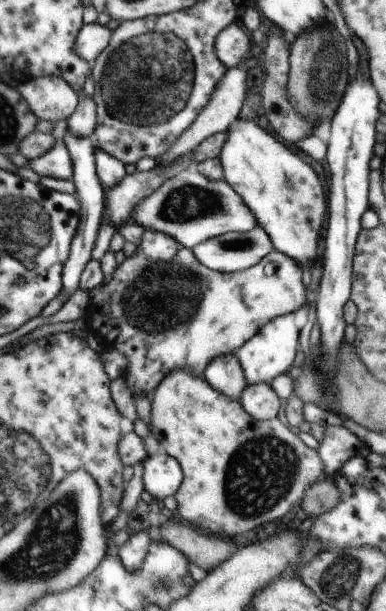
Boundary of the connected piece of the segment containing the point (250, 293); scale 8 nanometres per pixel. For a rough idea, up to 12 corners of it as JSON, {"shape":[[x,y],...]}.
{"shape":[[145,230],[89,291],[134,397],[307,306],[275,249],[243,272]]}

